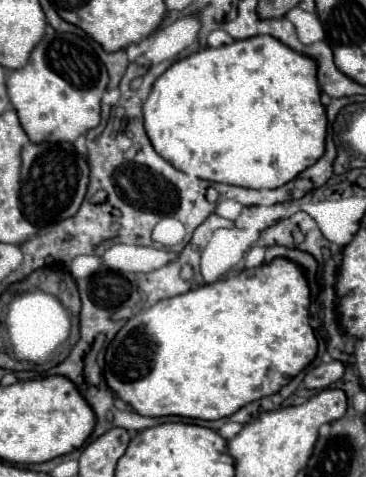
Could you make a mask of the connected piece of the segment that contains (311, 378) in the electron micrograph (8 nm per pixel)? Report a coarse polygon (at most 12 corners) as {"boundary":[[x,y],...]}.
{"boundary":[[321,363],[307,371],[307,389],[327,389],[343,377],[343,363]]}

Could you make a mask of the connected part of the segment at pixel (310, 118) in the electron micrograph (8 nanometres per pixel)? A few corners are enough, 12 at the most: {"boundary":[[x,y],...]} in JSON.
{"boundary":[[271,35],[175,61],[153,149],[275,189],[325,153],[315,63]]}

